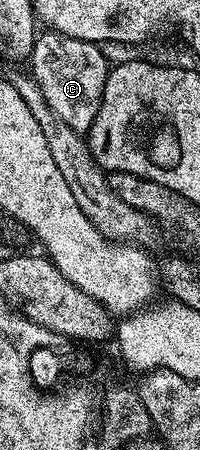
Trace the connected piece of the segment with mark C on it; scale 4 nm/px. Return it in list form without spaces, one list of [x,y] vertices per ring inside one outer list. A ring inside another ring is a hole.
[[[53,29],[39,34],[35,41],[34,52],[28,60],[29,66],[34,66],[32,77],[44,93],[44,101],[68,125],[68,129],[79,133],[89,132],[96,121],[96,113],[100,109],[100,101],[104,93],[108,62],[101,46],[88,41],[80,41],[76,37],[61,35]]]

